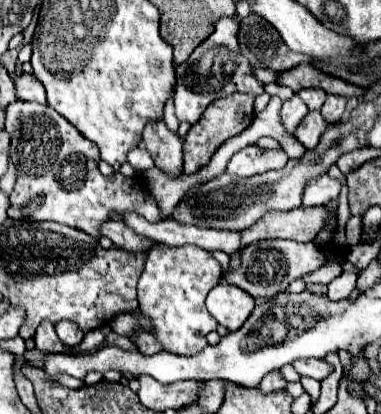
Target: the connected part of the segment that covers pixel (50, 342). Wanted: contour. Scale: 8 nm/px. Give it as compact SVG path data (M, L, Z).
M47 321L39 325L35 333L35 345L43 353L76 353L76 346L71 348L63 345L55 333L55 327Z

